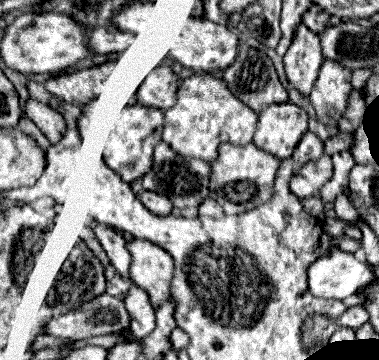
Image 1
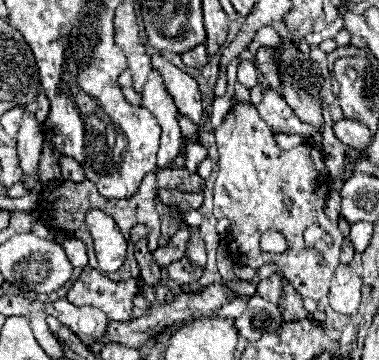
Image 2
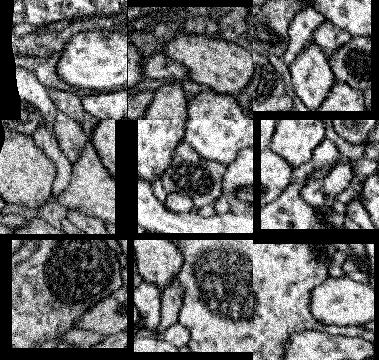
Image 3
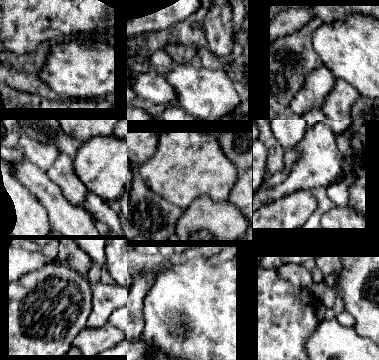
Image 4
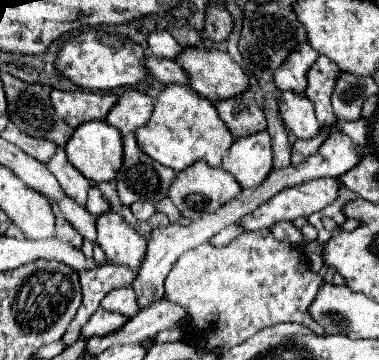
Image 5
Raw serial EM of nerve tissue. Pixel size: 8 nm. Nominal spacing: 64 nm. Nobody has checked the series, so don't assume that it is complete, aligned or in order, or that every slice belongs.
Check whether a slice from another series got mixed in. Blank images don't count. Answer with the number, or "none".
2

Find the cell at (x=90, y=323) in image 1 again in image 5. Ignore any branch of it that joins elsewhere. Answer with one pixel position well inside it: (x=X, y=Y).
(x=101, y=323)

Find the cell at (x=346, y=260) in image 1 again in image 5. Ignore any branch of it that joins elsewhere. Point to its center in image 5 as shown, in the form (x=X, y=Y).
(x=342, y=312)

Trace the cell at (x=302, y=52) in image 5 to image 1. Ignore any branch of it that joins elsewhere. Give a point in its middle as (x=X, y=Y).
(x=294, y=6)

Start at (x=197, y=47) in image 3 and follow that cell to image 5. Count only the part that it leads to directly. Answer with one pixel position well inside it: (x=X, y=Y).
(x=215, y=75)

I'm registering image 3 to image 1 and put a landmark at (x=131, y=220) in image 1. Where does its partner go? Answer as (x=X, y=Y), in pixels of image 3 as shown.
(x=146, y=220)

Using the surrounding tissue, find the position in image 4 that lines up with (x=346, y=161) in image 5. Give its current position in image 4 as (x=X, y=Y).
(x=334, y=176)

